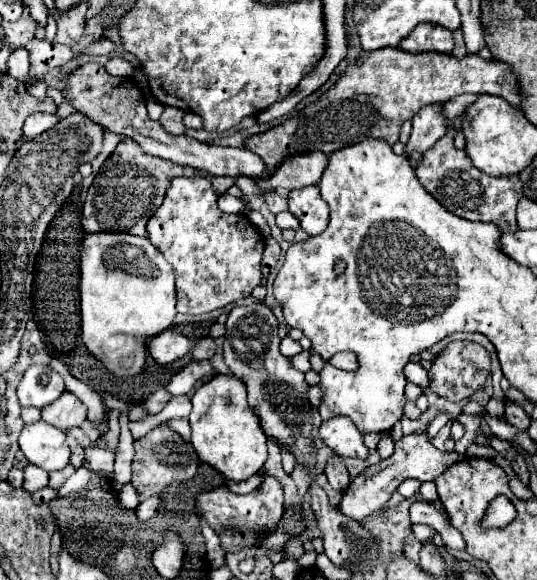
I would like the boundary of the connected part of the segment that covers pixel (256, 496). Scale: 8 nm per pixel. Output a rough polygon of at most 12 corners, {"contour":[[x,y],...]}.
{"contour":[[274,477],[236,495],[196,495],[196,513],[224,553],[260,547],[278,529],[284,491]]}

